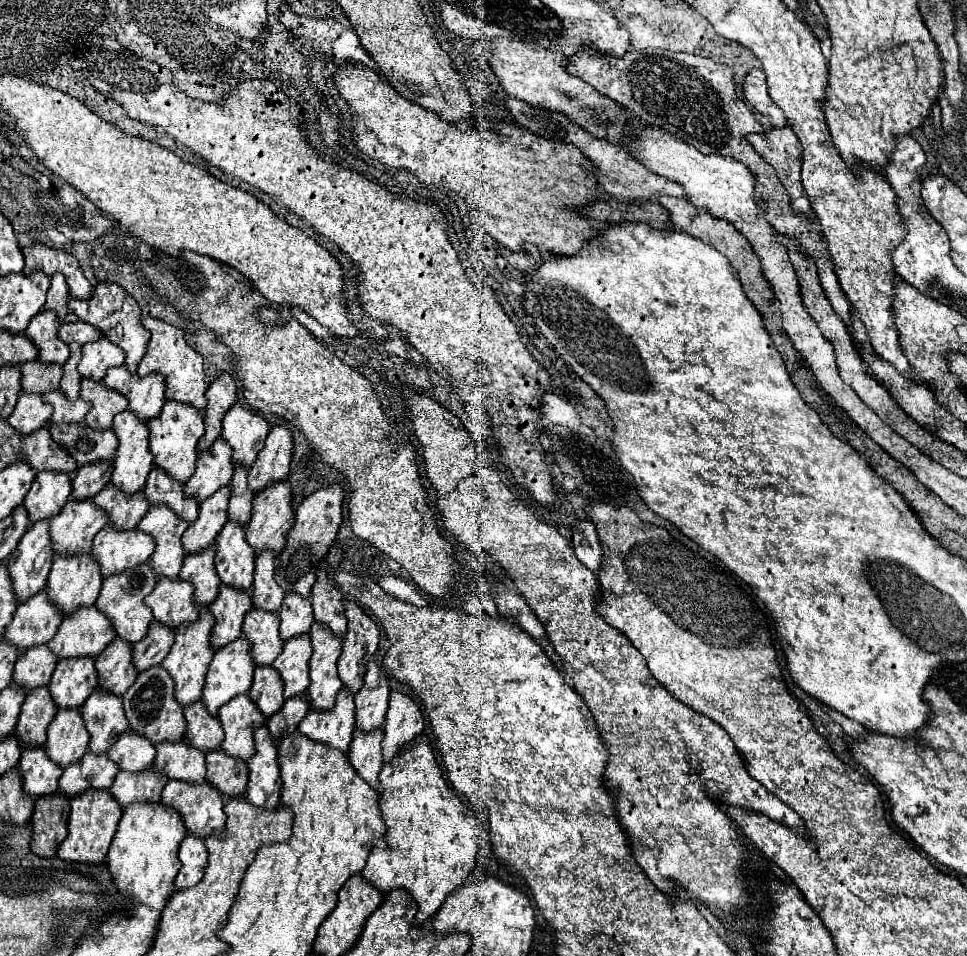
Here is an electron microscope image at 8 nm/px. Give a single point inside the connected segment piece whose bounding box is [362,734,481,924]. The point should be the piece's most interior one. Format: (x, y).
(432, 836)

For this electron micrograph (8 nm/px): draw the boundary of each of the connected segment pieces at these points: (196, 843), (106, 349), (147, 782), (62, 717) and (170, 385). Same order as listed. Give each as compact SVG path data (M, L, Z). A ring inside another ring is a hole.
M184 838L180 846L180 862L182 868L176 876L174 888L184 888L184 886L196 886L202 876L204 876L204 866L208 862L208 850L204 846L206 838Z
M108 338L88 342L82 346L82 360L78 364L80 376L102 380L110 366L120 366L124 362L124 350L120 350Z
M148 768L140 774L124 774L118 772L114 784L110 786L110 794L120 802L120 806L128 806L138 800L160 800L160 790L166 786L166 778L156 774L156 768Z
M58 710L54 722L48 726L48 756L60 764L68 766L70 762L80 760L88 750L88 730L84 730L84 720L78 710Z
M144 318L142 324L148 328L152 338L150 338L148 350L138 366L138 374L146 376L150 372L160 372L166 378L166 398L186 402L196 408L206 408L204 392L206 392L208 384L206 384L206 376L204 376L204 356L188 346L186 330L166 324L164 320L158 320L158 318Z

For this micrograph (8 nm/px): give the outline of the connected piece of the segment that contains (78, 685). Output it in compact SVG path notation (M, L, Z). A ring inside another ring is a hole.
M64 658L58 662L50 680L50 694L58 708L78 708L94 692L98 686L94 662L96 658Z

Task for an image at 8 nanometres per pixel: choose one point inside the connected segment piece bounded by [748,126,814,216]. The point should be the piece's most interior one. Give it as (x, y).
(780, 146)

